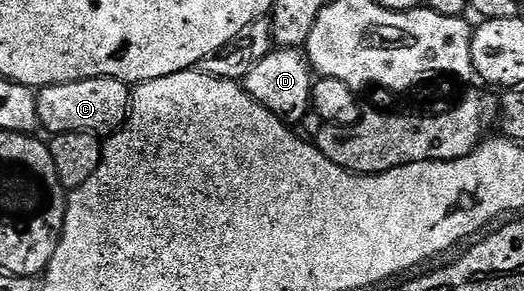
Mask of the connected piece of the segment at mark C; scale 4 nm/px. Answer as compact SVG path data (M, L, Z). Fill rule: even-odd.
M91 78L70 84L45 86L36 95L40 126L55 136L66 132L82 132L107 136L119 130L128 118L128 108L132 104L129 83L113 78Z

